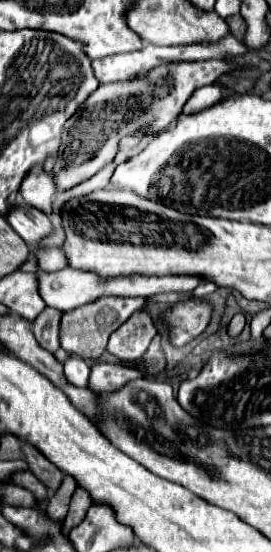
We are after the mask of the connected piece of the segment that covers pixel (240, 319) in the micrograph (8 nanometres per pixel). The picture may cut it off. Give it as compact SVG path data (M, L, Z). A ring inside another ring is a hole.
M237 313L237 315L231 319L231 323L227 325L227 333L229 333L231 337L237 337L237 335L243 331L243 327L245 327L245 313Z

